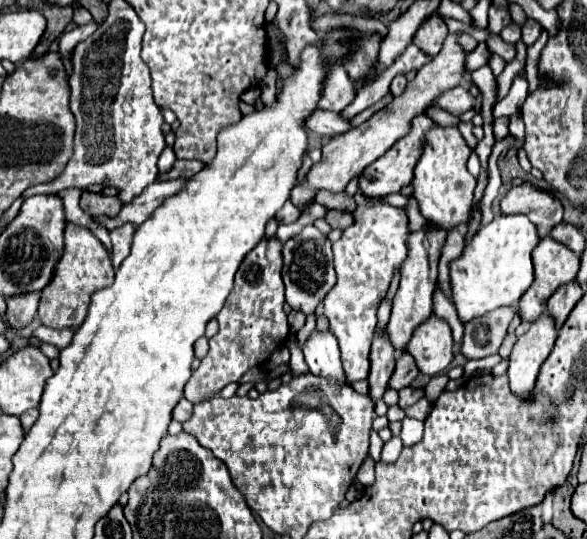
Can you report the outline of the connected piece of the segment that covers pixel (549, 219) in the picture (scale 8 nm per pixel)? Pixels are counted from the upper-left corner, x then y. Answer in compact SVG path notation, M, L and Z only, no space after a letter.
M523 182L521 186L513 186L509 190L509 194L501 200L501 214L525 214L525 216L529 216L529 220L533 224L537 224L539 236L545 238L551 232L551 228L561 222L561 218L563 218L563 204L551 192L541 190L541 188L533 186L531 182Z

